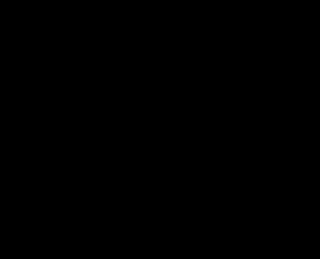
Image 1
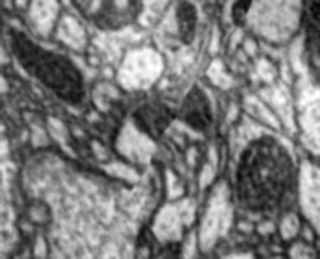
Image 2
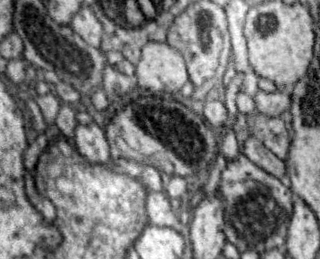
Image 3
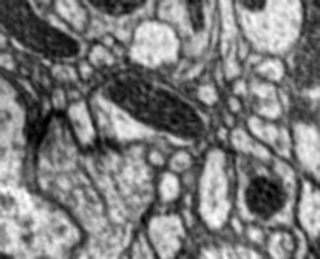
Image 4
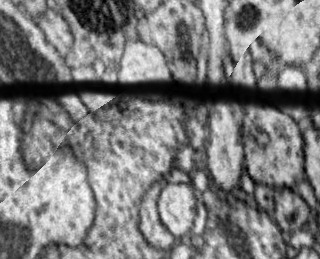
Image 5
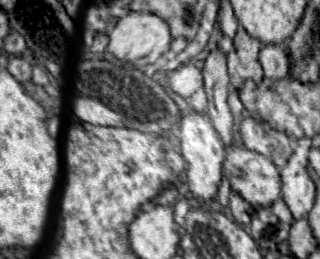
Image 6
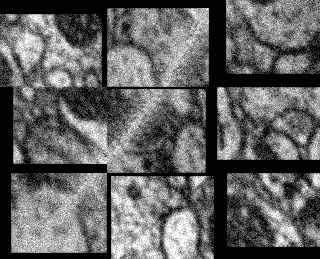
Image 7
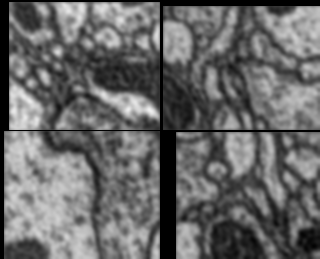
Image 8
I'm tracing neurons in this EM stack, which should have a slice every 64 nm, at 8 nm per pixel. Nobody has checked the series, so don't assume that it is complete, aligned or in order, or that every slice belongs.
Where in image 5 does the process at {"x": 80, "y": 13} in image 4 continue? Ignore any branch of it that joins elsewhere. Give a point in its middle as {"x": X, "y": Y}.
{"x": 56, "y": 31}

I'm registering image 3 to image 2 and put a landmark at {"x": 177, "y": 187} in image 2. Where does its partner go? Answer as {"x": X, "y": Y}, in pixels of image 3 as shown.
{"x": 159, "y": 212}

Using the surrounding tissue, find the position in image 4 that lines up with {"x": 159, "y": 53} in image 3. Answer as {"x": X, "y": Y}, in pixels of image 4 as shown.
{"x": 151, "y": 35}

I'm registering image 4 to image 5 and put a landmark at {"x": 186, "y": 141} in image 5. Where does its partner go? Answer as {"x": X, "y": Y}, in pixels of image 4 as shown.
{"x": 174, "y": 168}

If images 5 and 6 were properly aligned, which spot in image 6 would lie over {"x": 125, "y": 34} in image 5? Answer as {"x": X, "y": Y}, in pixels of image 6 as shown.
{"x": 119, "y": 10}

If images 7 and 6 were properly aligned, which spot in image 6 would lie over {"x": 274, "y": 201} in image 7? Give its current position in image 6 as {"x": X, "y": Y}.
{"x": 238, "y": 220}

